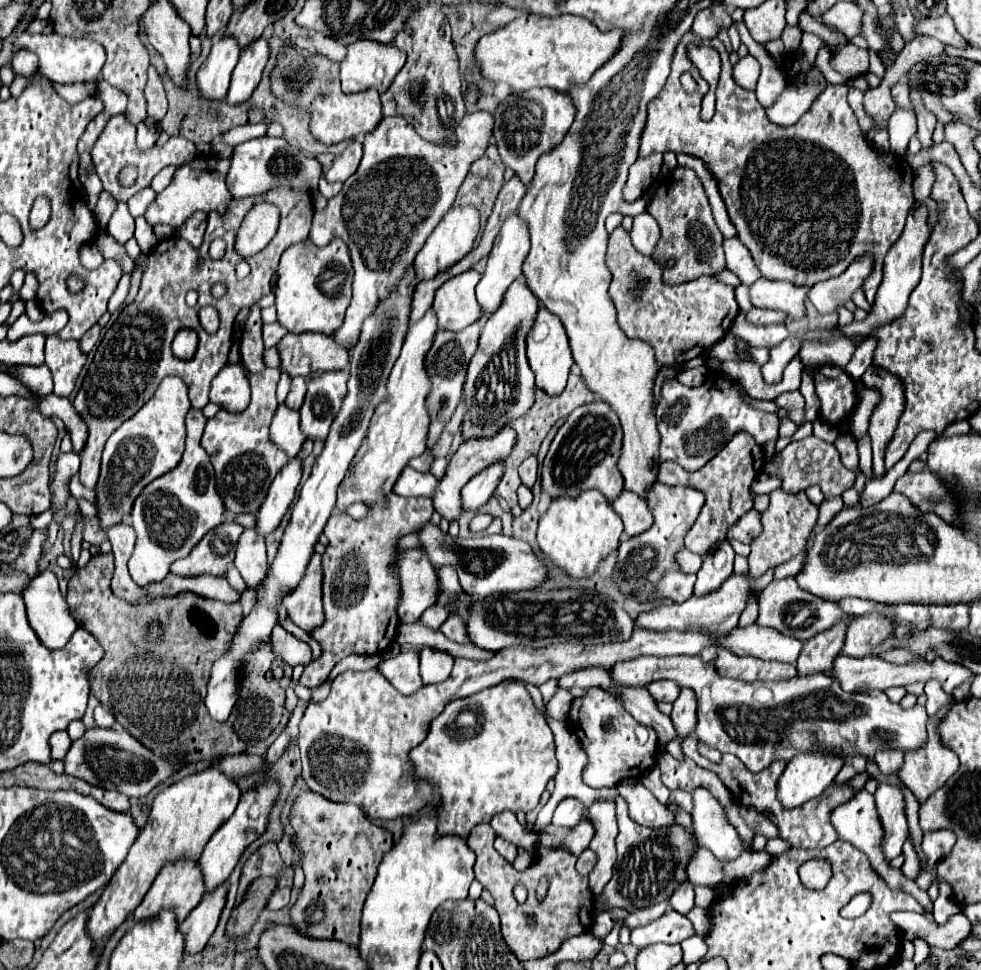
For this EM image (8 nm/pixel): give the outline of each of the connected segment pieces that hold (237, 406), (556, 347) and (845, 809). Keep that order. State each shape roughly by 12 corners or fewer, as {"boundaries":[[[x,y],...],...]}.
{"boundaries":[[[244,362],[224,366],[210,400],[242,412],[250,400]],[[544,306],[526,338],[536,384],[560,394],[574,362],[560,318]],[[864,788],[830,814],[840,840],[862,850],[892,889],[911,894],[926,910],[926,891],[880,852],[874,796]]]}

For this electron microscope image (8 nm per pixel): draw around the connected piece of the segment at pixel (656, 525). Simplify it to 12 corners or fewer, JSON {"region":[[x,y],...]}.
{"region":[[648,488],[652,526],[618,546],[612,574],[622,596],[680,570],[704,494]]}

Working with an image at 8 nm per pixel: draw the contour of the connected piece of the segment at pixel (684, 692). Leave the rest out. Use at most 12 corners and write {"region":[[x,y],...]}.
{"region":[[682,688],[672,722],[680,738],[696,728],[696,696]]}

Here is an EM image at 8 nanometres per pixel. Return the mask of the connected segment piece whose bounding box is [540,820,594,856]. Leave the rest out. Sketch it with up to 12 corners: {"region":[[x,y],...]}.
{"region":[[550,828],[540,836],[544,848],[568,848],[578,856],[588,848],[594,828]]}

